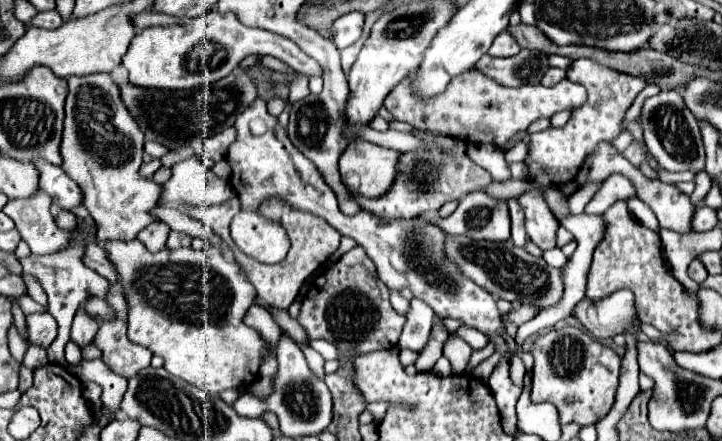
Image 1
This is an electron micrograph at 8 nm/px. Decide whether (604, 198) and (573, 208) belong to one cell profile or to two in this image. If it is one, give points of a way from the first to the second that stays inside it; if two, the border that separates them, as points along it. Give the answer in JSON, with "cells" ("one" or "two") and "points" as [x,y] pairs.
{"cells":"two","points":[[584,213],[585,205],[588,204],[588,202],[593,198],[593,193],[595,193],[597,189],[600,189],[600,185]]}

